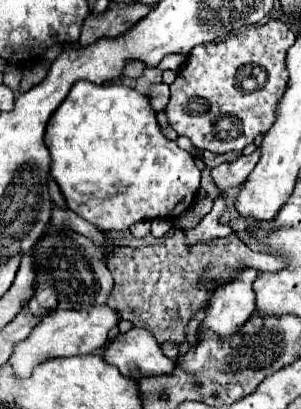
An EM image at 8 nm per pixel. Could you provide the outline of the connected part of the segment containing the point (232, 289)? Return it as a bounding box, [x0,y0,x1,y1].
[201,268,259,340]

